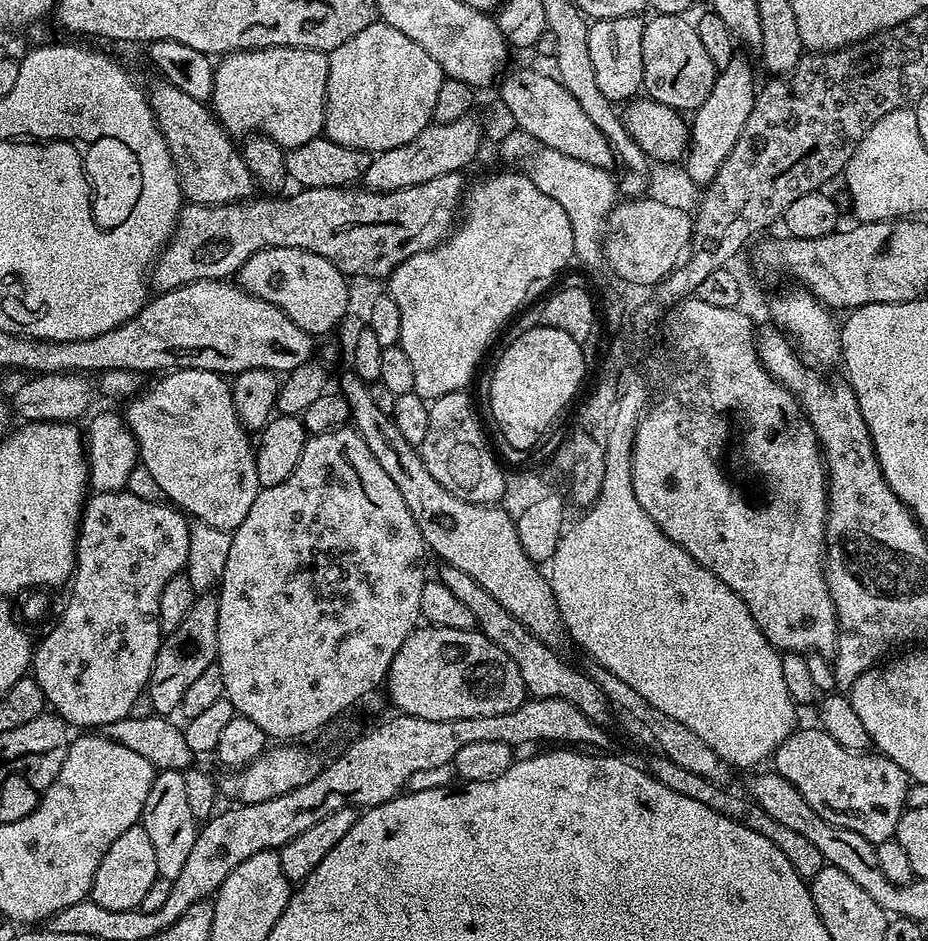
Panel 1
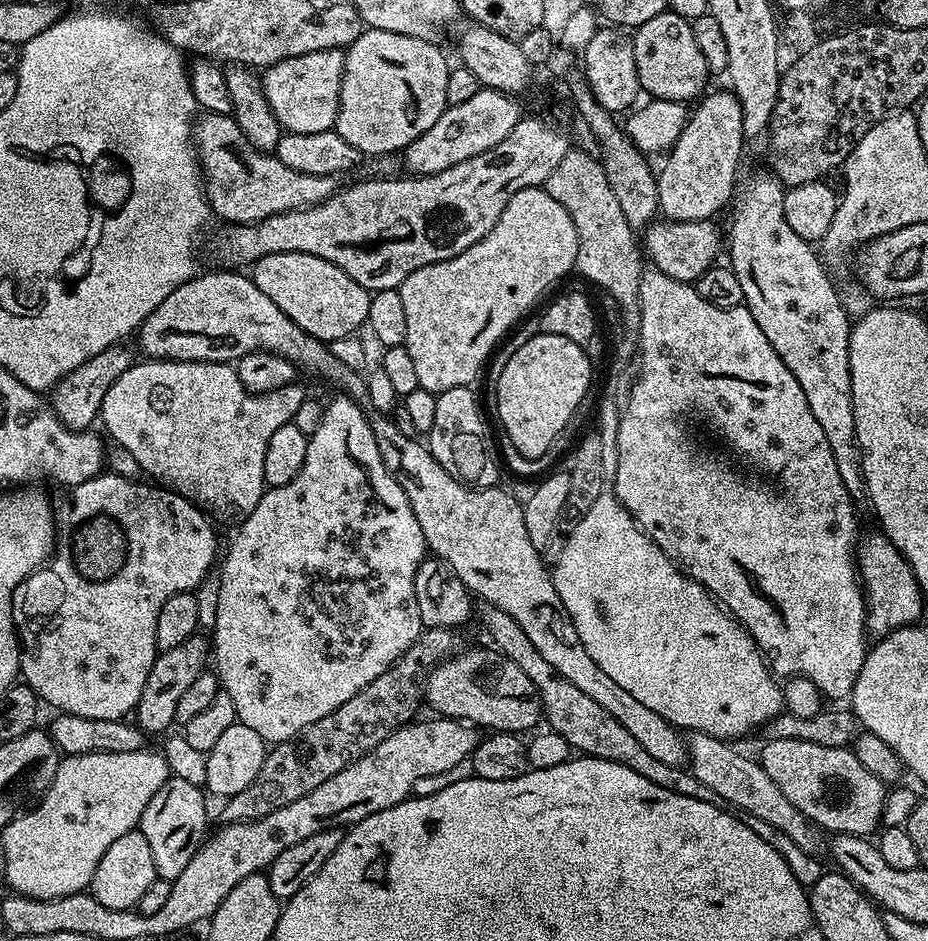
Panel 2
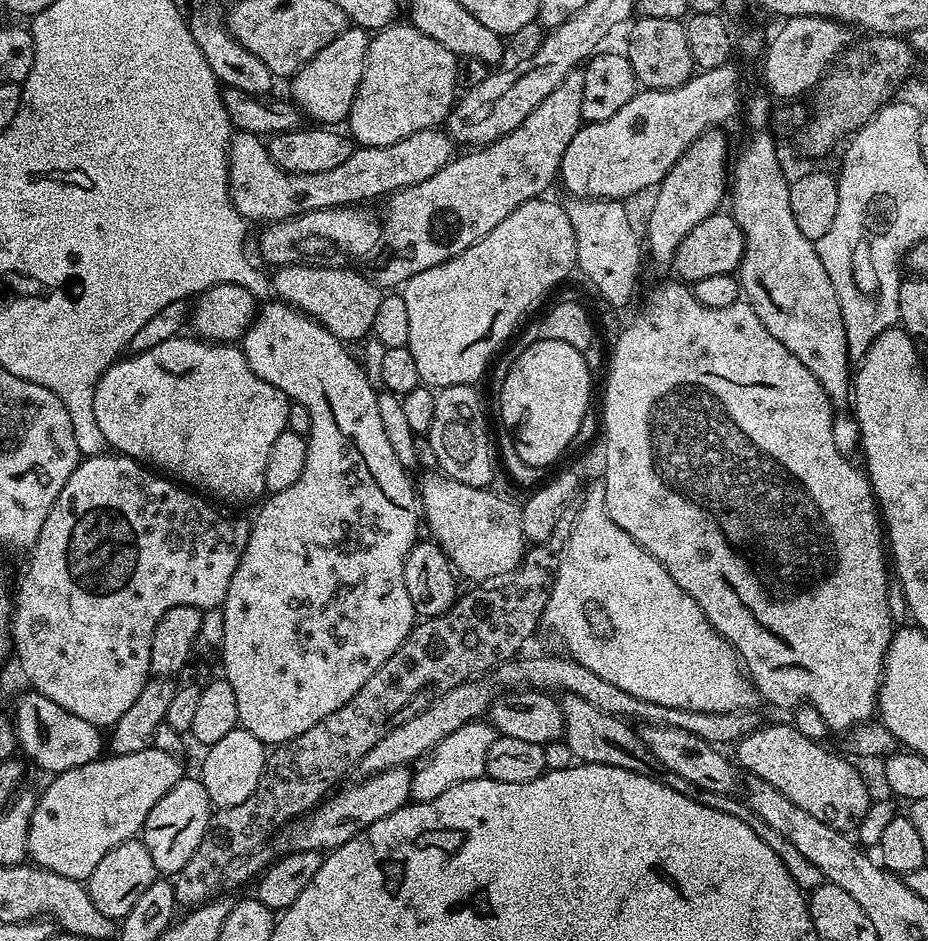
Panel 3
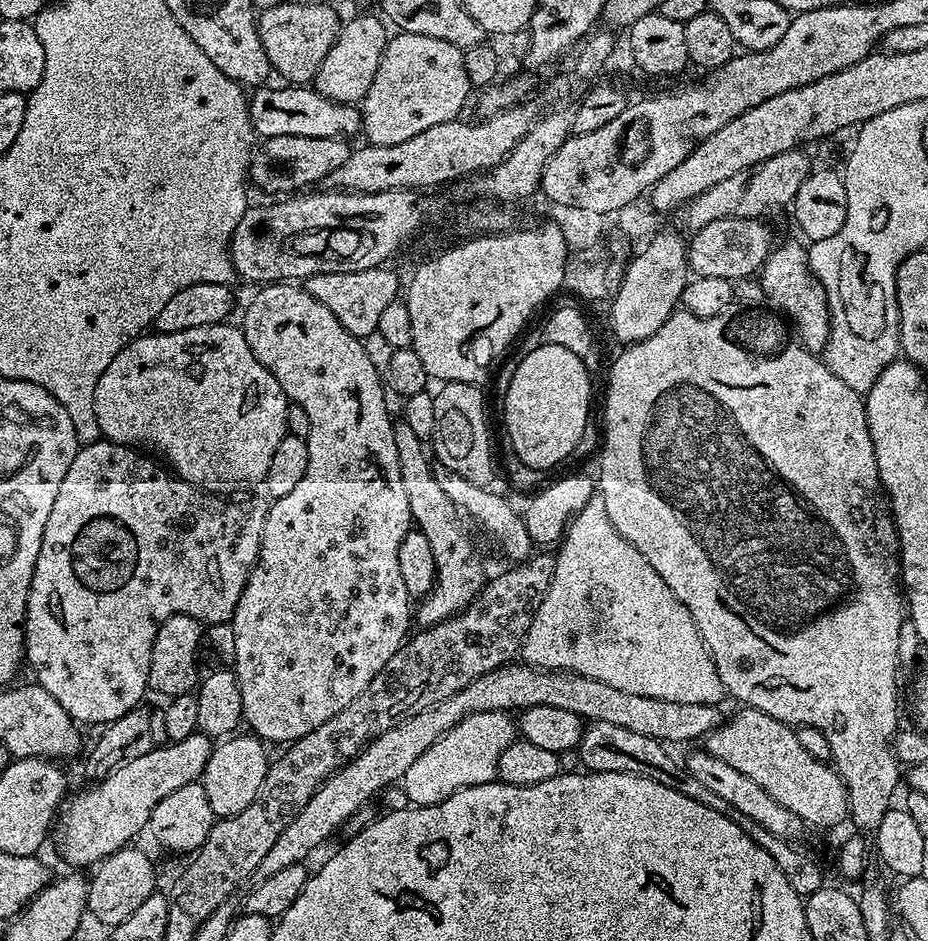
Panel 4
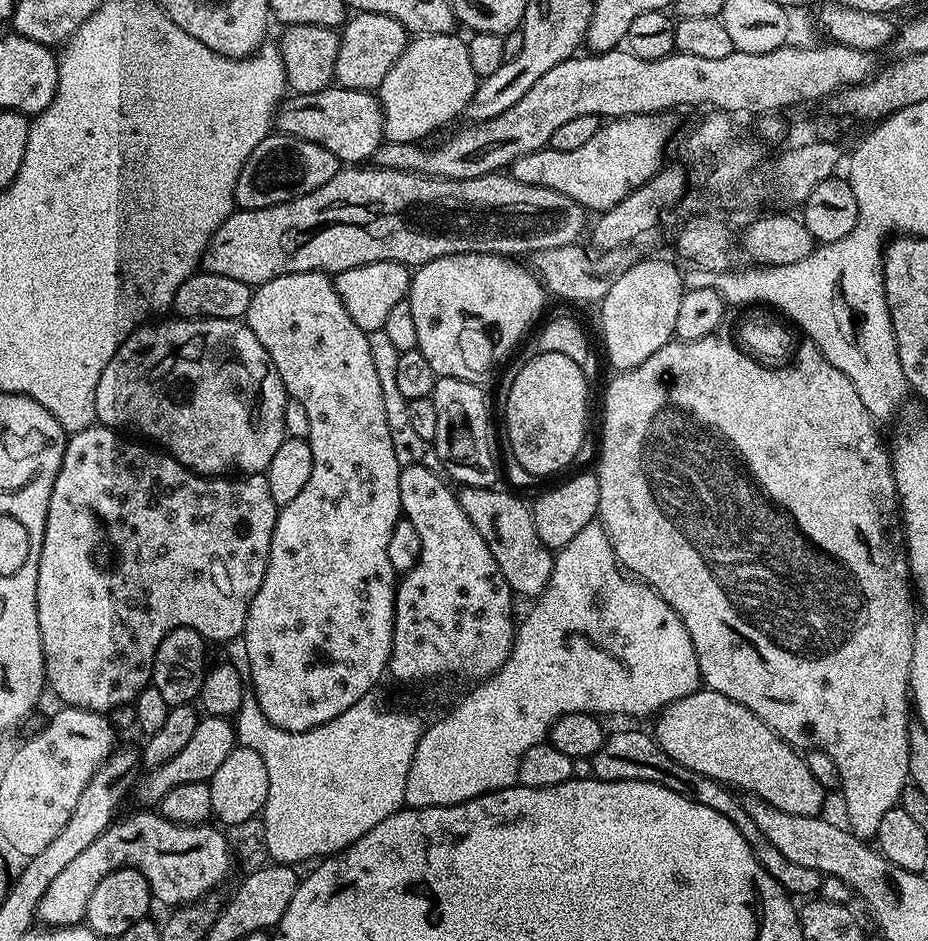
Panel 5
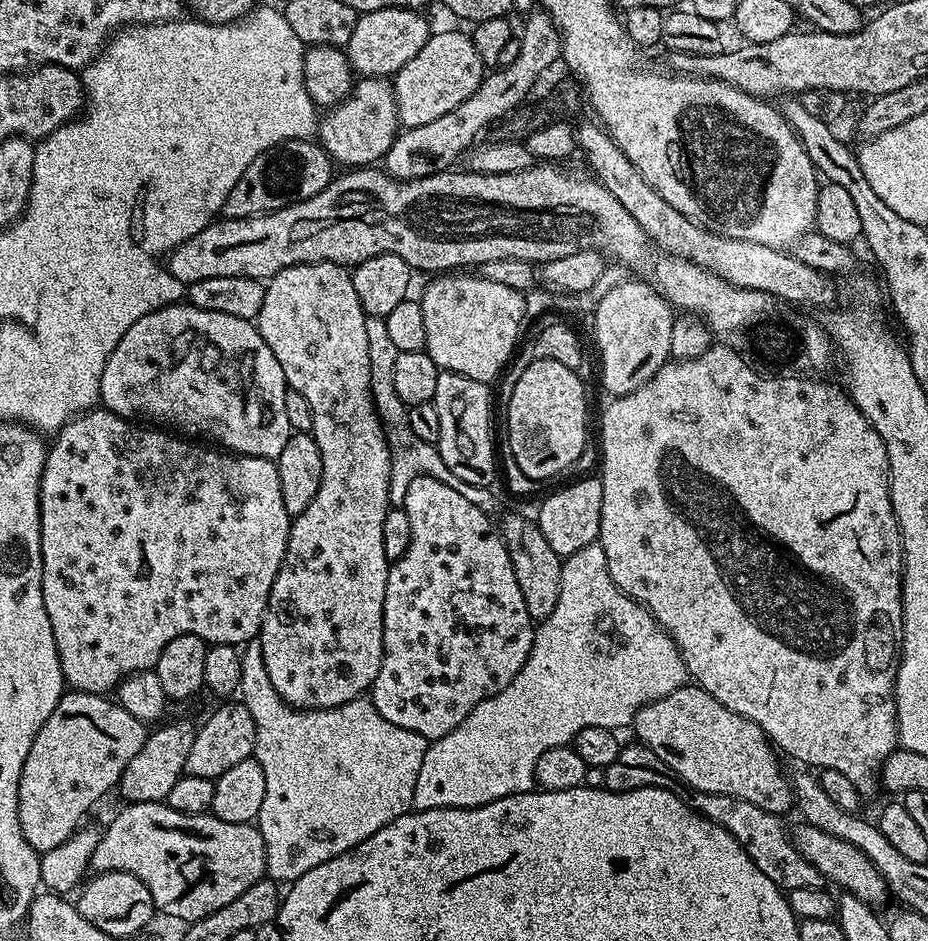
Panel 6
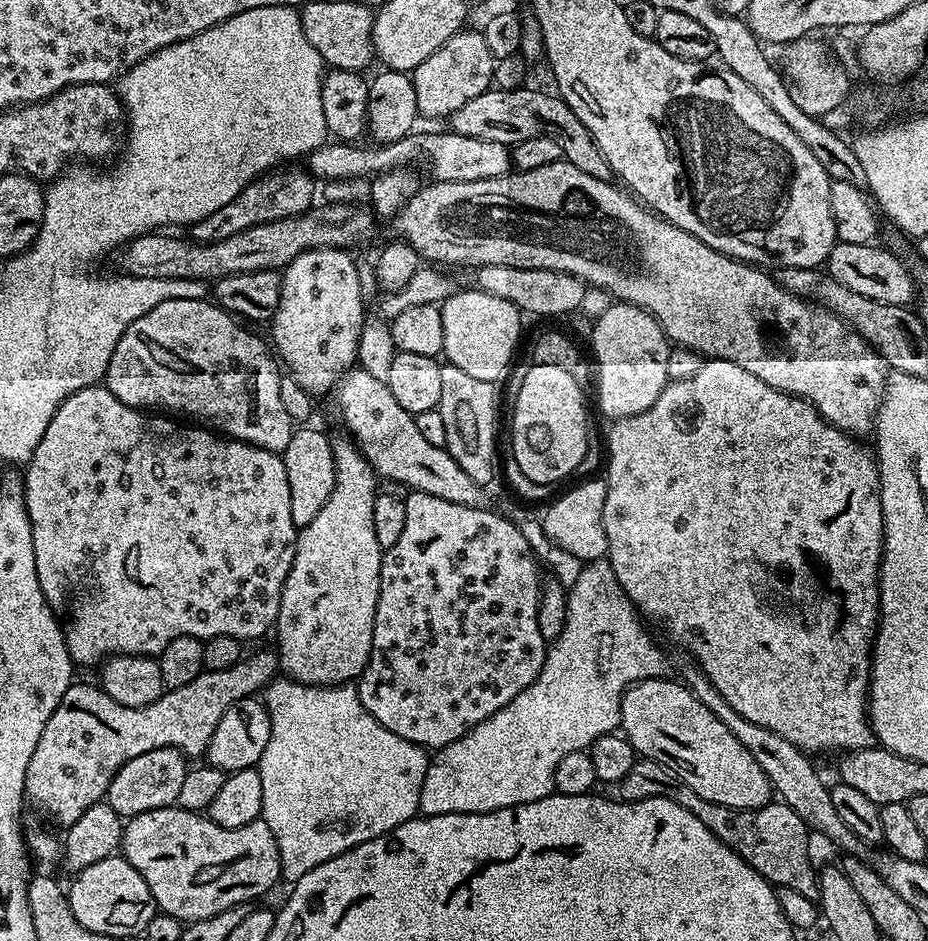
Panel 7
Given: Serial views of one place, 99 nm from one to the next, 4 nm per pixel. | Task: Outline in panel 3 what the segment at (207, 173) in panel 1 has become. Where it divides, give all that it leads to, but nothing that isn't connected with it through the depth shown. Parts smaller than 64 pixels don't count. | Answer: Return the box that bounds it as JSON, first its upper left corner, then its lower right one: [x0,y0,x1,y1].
[228,127,454,221]

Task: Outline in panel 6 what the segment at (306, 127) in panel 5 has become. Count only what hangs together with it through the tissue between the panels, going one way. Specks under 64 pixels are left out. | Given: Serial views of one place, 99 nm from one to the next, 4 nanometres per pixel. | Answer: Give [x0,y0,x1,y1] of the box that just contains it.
[318,76,402,166]

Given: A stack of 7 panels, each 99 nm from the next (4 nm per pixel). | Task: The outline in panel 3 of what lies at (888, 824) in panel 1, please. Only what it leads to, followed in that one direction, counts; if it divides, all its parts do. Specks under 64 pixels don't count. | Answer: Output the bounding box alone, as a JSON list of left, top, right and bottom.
[734,723,868,830]

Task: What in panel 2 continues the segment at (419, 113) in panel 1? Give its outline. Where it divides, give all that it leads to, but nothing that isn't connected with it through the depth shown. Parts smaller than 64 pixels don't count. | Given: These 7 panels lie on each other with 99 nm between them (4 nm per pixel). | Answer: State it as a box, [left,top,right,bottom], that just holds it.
[334,27,450,157]

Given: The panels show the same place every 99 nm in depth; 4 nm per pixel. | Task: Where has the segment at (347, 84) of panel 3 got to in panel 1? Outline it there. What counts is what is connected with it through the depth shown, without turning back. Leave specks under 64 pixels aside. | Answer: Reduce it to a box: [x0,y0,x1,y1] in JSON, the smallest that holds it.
[210,48,328,150]

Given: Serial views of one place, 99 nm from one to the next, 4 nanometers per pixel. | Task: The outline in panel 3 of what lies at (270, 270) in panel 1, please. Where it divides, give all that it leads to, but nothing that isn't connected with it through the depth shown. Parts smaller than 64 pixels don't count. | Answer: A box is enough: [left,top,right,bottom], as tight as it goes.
[270,264,382,342]

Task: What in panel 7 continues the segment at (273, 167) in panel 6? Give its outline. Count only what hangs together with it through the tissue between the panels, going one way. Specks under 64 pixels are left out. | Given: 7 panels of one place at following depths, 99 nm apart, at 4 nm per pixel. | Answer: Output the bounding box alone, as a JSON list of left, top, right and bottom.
[191,166,317,244]

